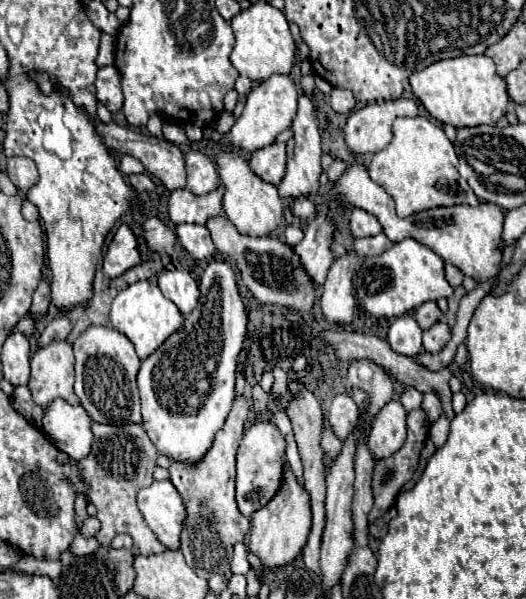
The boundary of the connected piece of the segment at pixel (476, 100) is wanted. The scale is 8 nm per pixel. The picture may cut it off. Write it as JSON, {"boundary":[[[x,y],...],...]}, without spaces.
{"boundary":[[[459,56],[433,62],[427,68],[413,72],[409,84],[413,94],[435,120],[455,128],[479,124],[495,126],[505,116],[509,104],[507,84],[495,72],[495,62],[489,56]]]}

